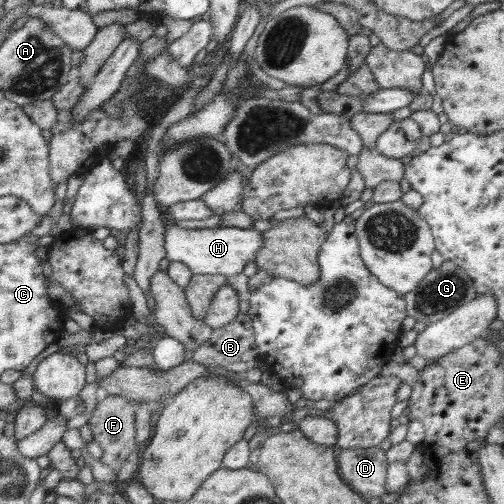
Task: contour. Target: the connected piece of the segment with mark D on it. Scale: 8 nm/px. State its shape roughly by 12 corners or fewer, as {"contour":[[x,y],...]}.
{"contour":[[380,447],[337,452],[340,476],[365,499],[385,492]]}

